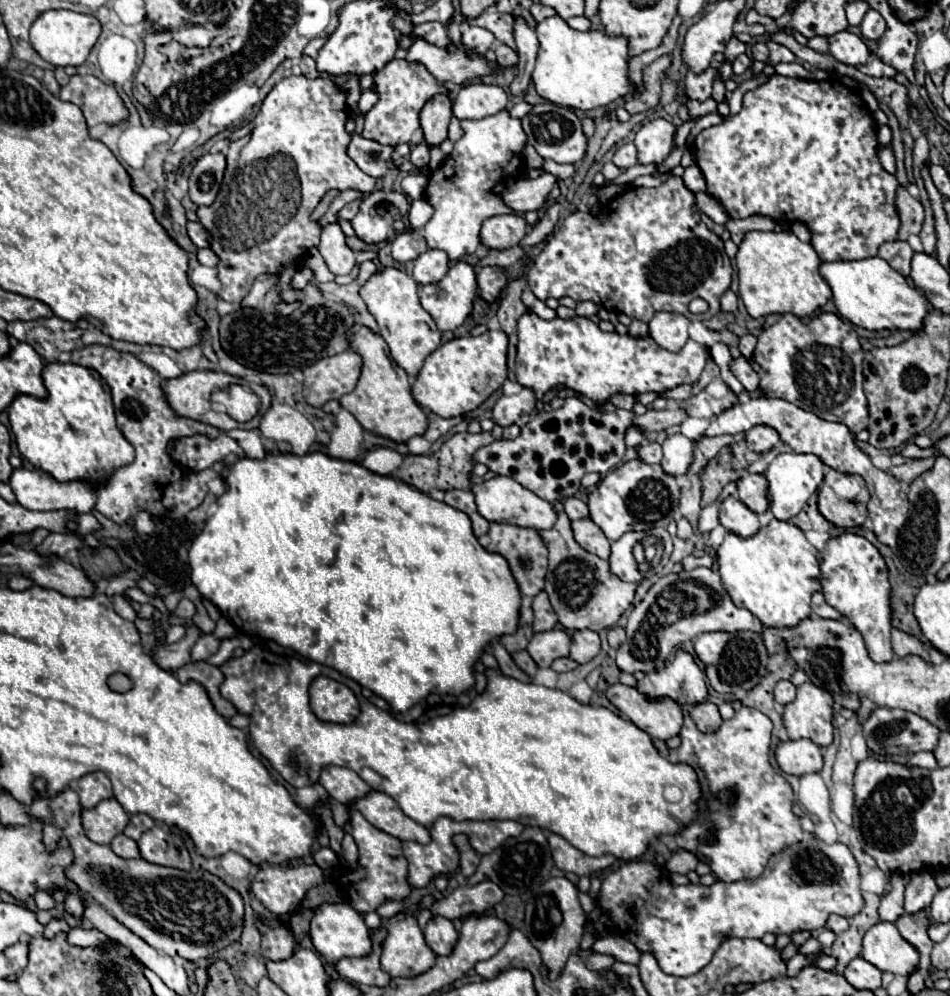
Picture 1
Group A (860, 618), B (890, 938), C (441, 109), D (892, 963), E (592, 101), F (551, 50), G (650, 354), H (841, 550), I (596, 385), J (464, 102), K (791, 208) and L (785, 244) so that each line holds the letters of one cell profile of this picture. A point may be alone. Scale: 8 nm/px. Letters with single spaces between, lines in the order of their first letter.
A H
B D
C
E F
G I
J
K
L

